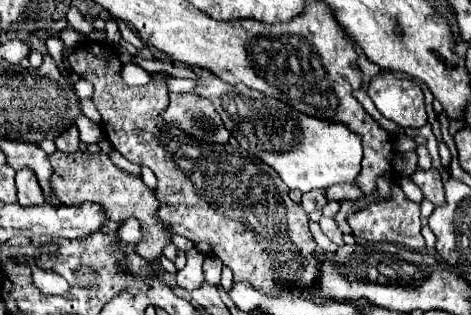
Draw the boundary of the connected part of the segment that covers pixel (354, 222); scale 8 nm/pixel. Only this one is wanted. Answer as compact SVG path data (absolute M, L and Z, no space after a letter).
M392 188L392 198L378 204L380 210L362 210L348 218L348 224L352 226L352 234L360 240L368 242L394 242L402 244L410 250L424 250L424 238L420 234L420 204L414 204L404 196L400 188Z

